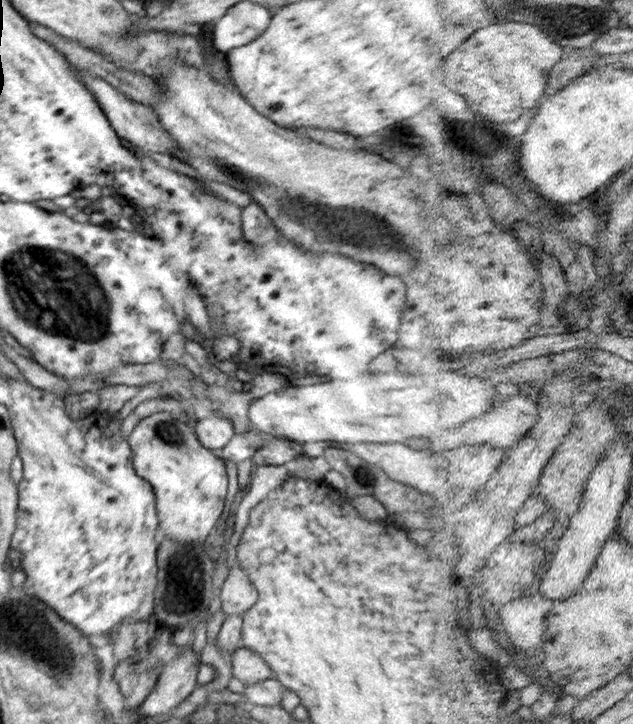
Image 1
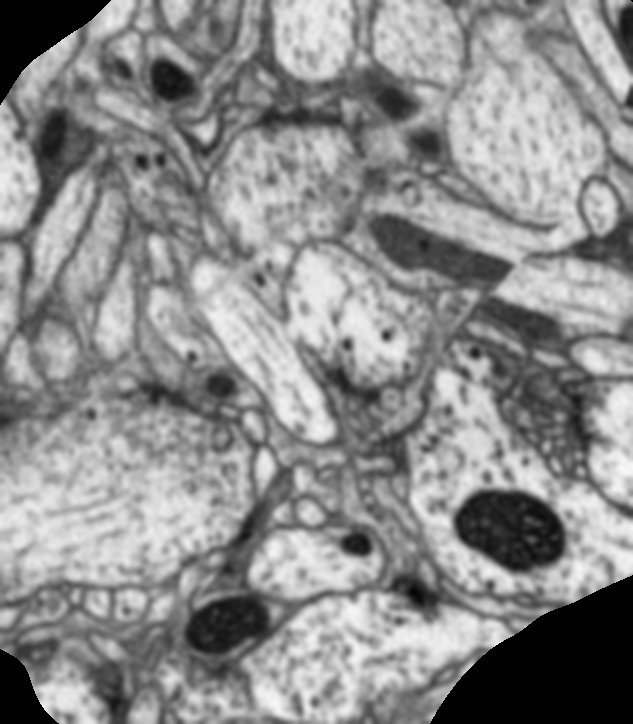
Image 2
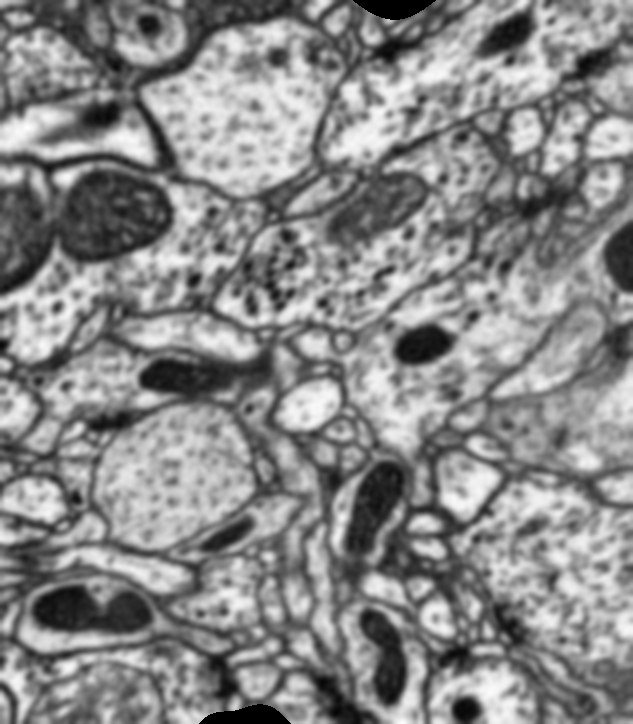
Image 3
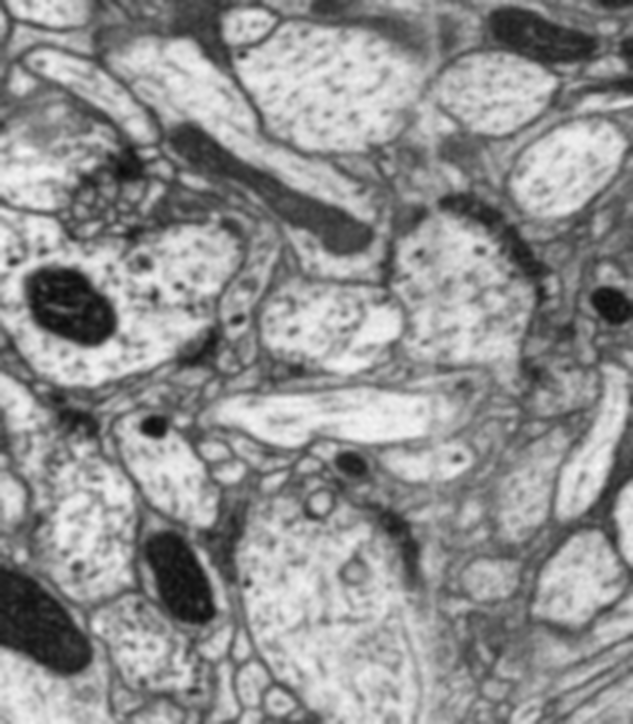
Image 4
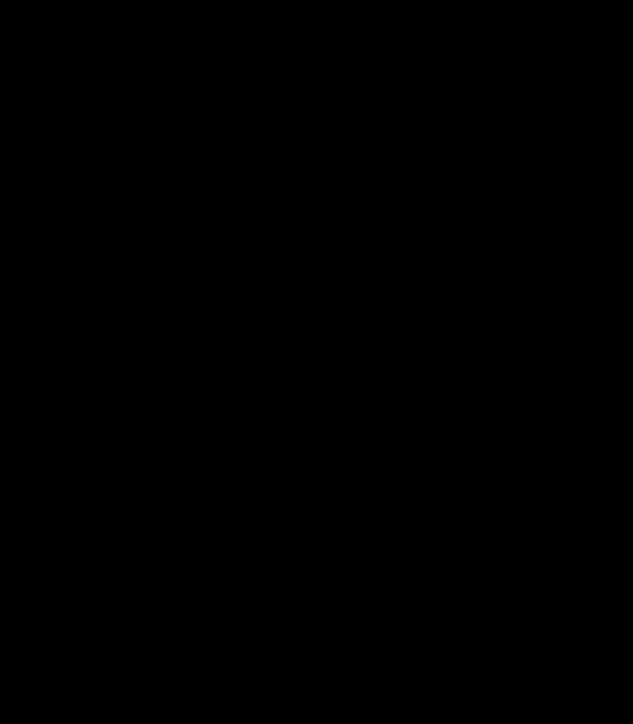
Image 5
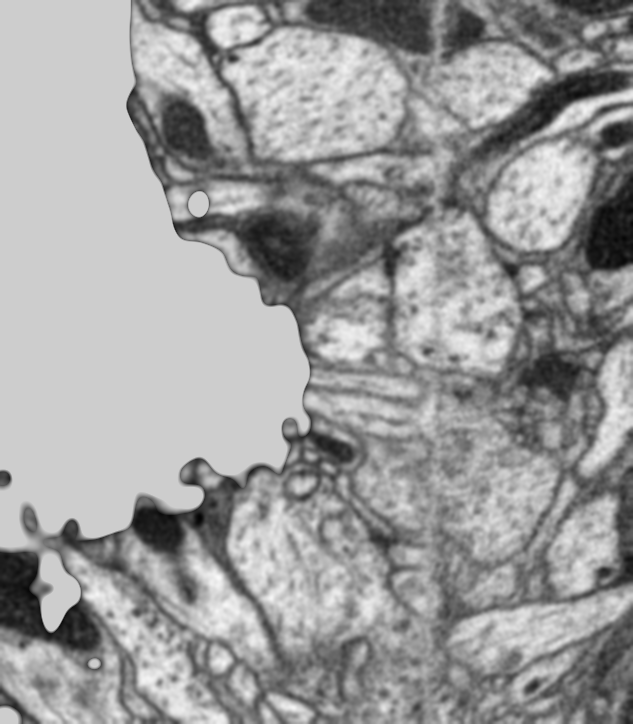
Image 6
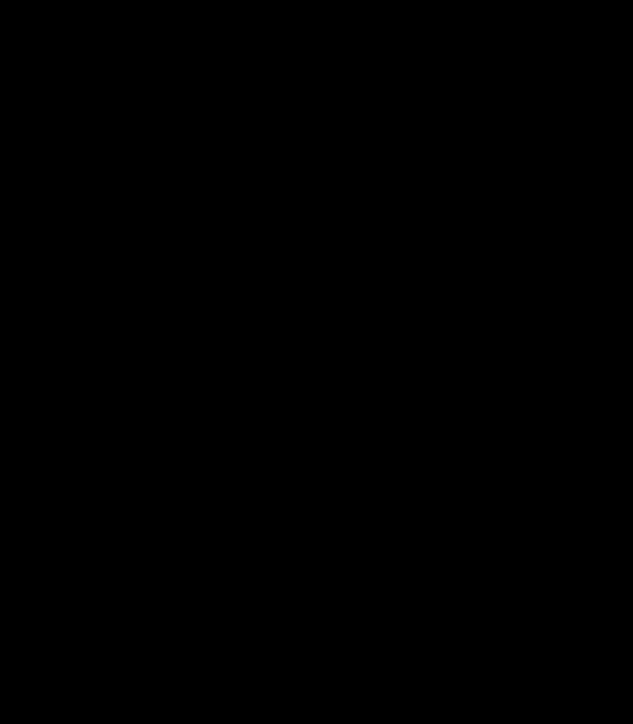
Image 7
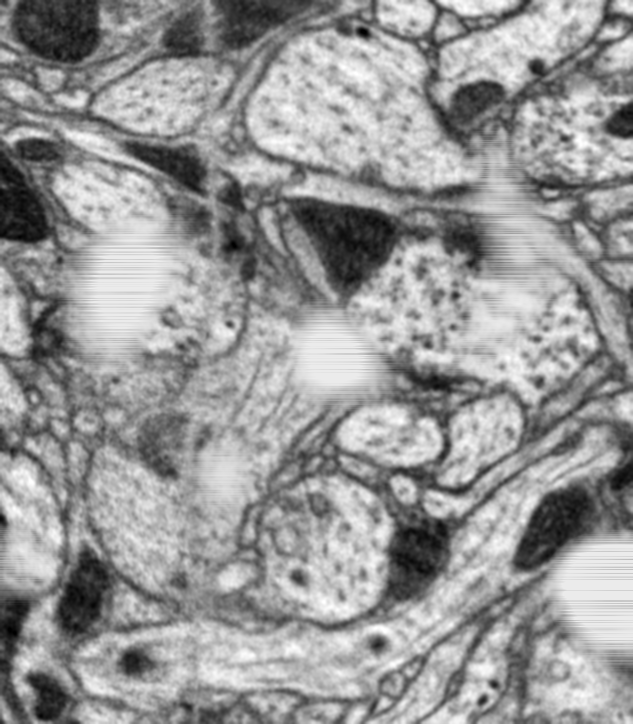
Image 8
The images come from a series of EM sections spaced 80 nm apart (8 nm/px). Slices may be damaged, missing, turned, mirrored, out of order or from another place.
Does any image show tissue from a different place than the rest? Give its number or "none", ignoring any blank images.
3

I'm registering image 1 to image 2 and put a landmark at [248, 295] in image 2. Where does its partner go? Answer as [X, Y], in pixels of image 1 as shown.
[407, 386]

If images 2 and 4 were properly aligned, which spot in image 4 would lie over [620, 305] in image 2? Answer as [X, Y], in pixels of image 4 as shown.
[165, 75]

